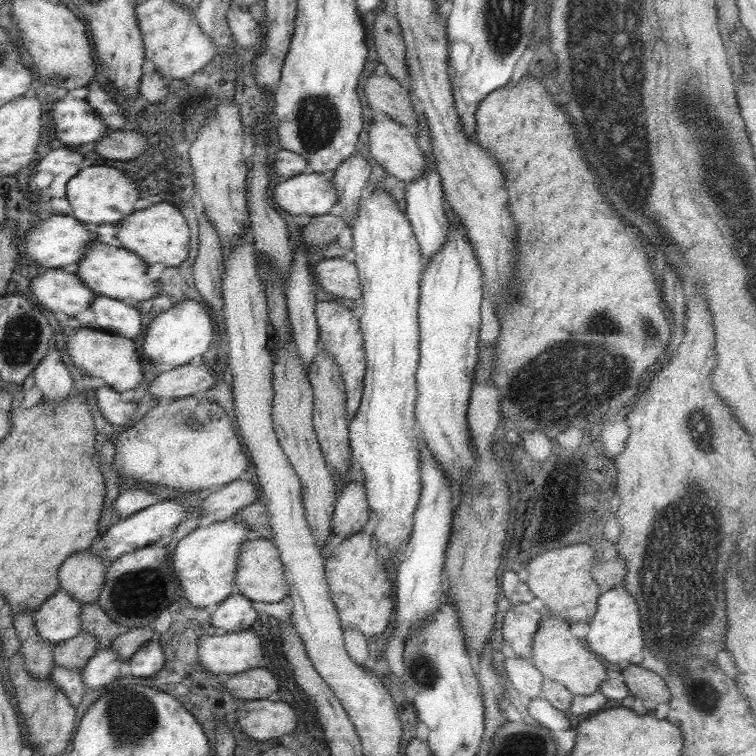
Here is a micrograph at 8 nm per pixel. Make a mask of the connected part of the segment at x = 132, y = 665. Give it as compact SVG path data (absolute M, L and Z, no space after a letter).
M156 638L144 642L127 660L131 676L145 678L155 674L164 663L164 654Z

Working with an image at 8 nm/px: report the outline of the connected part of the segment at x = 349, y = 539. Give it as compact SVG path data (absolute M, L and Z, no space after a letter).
M361 530L346 536L325 555L325 580L342 631L353 629L369 639L385 630L393 610L393 584L384 571L386 562L386 556L375 548L373 538Z

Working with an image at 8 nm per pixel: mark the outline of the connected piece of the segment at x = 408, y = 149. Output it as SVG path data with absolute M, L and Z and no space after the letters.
M373 112L369 128L367 128L367 152L377 166L381 166L387 174L395 176L404 183L414 181L425 168L424 154L420 150L416 136L403 128L391 117Z

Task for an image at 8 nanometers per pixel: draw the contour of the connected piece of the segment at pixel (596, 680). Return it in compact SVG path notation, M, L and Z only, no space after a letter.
M548 616L541 620L539 627L532 638L530 650L530 662L542 674L544 678L553 680L561 684L572 697L586 696L594 694L599 687L600 682L606 678L606 669L603 664L595 658L595 655L586 649L583 639L574 637L569 633L569 625L561 619Z

